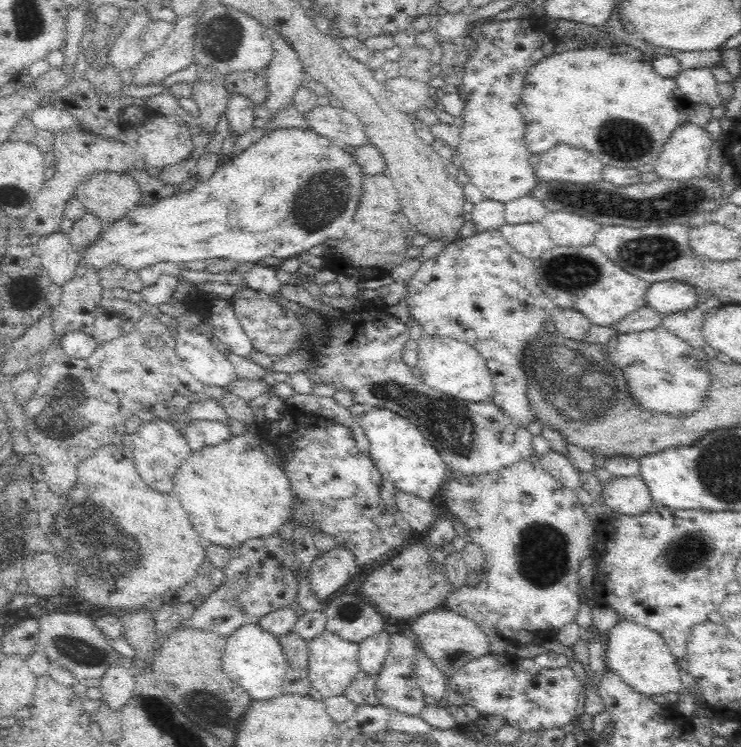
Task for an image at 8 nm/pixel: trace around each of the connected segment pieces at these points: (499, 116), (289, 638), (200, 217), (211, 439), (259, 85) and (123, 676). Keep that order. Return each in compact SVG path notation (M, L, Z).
M472 96L463 104L457 149L463 158L463 171L482 191L485 199L508 202L528 195L536 186L535 169L528 161L531 152L525 143L526 121L517 105L505 102L501 96Z
M294 632L285 634L278 639L289 662L288 674L286 676L290 680L302 680L302 678L306 678L309 670L307 640L302 639L302 637L296 635Z
M297 127L272 130L259 142L251 144L240 154L225 159L208 180L204 182L197 181L196 186L191 189L184 190L182 193L176 192L172 196L162 198L156 204L144 205L137 203L124 216L106 223L103 232L100 232L100 236L96 236L88 248L84 248L82 252L77 253L77 266L92 267L96 272L104 272L114 266L122 265L126 270L139 271L156 263L172 262L180 264L180 262L194 262L194 260L204 260L204 258L232 258L236 265L242 262L261 265L262 260L267 256L285 259L296 257L301 252L306 253L312 246L322 245L326 238L342 236L352 226L352 216L356 214L356 208L358 208L358 202L360 202L360 192L362 192L360 184L362 184L363 177L360 167L356 165L356 161L350 155L350 150L332 145L329 139L320 136L318 133L310 129L302 130Z
M193 419L191 423L188 422L186 434L183 435L183 438L193 451L216 446L231 437L228 422L200 419Z
M262 71L233 72L224 79L226 90L229 94L247 96L254 105L263 106L268 89L265 86L265 74Z
M122 656L118 664L112 664L106 669L98 688L101 691L101 700L112 710L120 710L132 696L134 690L133 662L130 657Z

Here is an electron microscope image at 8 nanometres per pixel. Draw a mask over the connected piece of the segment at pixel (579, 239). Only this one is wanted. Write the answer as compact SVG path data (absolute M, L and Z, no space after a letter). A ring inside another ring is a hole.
M563 210L547 212L541 225L556 246L583 247L592 245L601 224L585 216Z

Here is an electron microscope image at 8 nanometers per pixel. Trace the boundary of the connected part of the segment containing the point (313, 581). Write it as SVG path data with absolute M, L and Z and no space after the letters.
M342 546L321 553L309 568L311 593L322 602L329 600L330 594L340 590L353 577L360 573L359 563L354 555Z

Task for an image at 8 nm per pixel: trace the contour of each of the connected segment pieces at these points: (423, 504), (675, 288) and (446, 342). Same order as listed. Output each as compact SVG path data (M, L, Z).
M397 488L396 492L392 495L394 506L396 505L399 516L409 522L413 530L418 532L426 532L427 528L433 524L437 518L434 515L435 506L429 500L424 500L415 494L408 494L402 492Z
M663 280L649 284L645 306L664 316L675 314L697 306L698 294L692 285L677 280Z
M440 335L423 336L417 345L419 354L416 374L422 379L423 385L463 401L493 402L495 384L492 375L486 360L472 345Z

